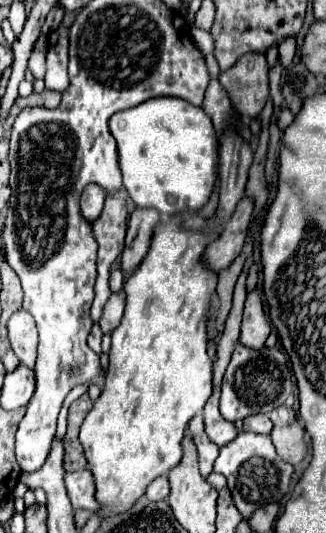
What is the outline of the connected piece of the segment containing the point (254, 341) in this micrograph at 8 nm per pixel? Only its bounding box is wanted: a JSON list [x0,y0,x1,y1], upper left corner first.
[240,287,272,349]

